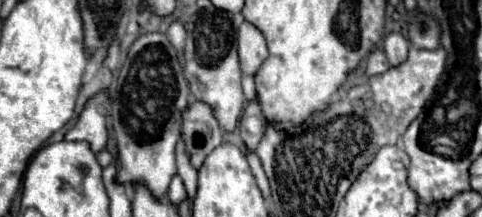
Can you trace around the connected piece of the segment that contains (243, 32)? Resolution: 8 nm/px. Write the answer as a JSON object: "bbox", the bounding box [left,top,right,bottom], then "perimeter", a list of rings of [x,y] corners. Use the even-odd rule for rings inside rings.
{"bbox":[238,21,268,75],"perimeter":[[[246,21],[238,29],[238,57],[244,75],[256,75],[268,57],[264,35]]]}

